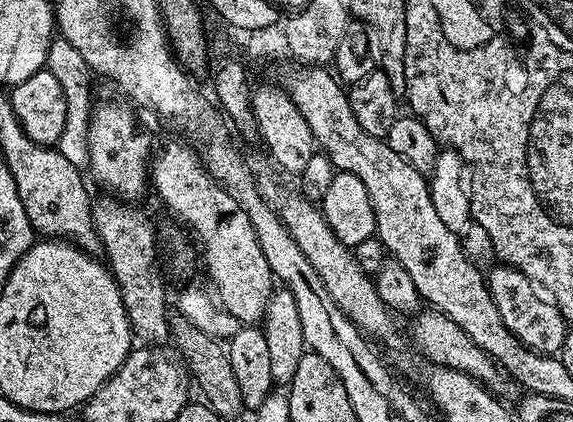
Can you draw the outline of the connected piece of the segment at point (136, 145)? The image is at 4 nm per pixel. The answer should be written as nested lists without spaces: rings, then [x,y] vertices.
[[[106,103],[93,108],[88,129],[88,175],[95,179],[103,192],[121,197],[126,201],[138,201],[148,191],[148,176],[152,171],[152,147],[150,135],[138,124],[135,112],[129,106],[121,107],[118,103]]]

